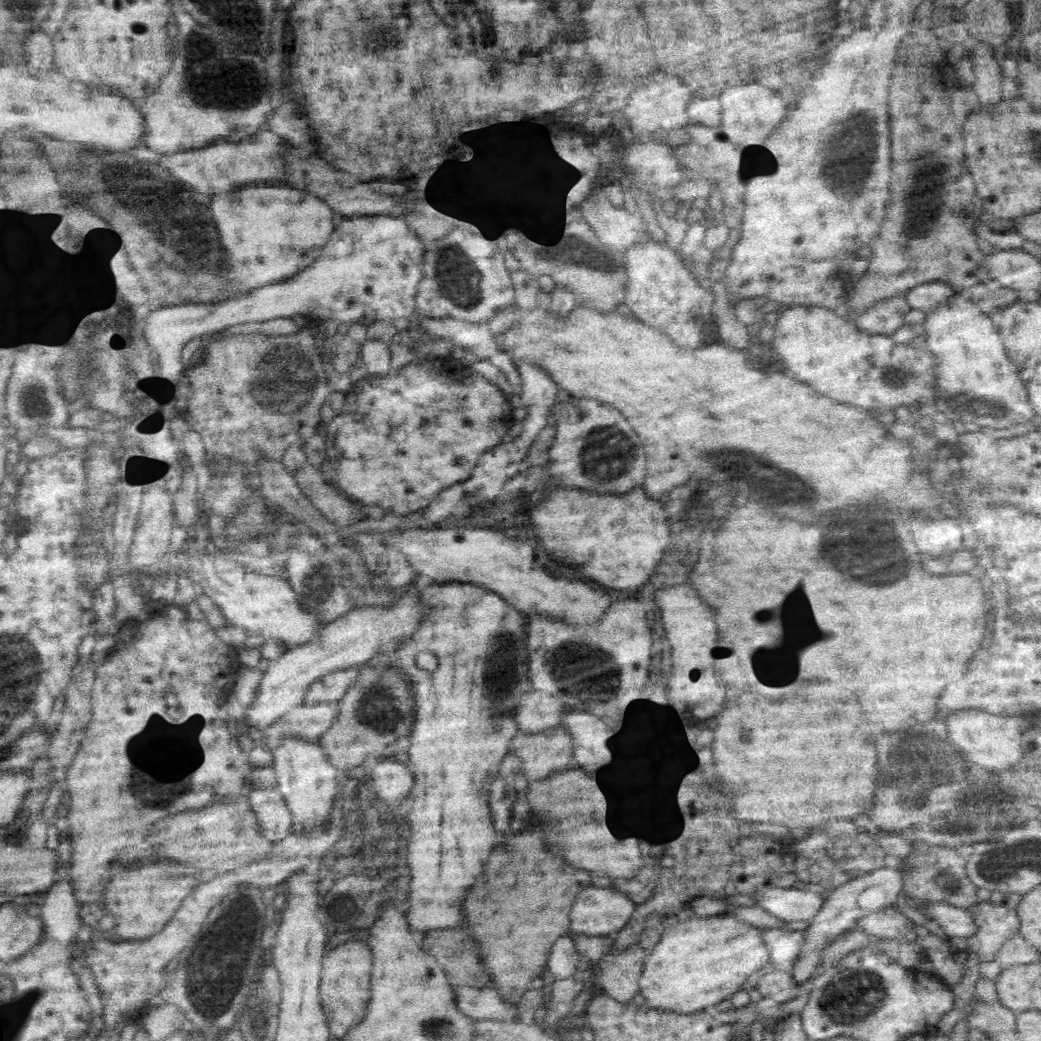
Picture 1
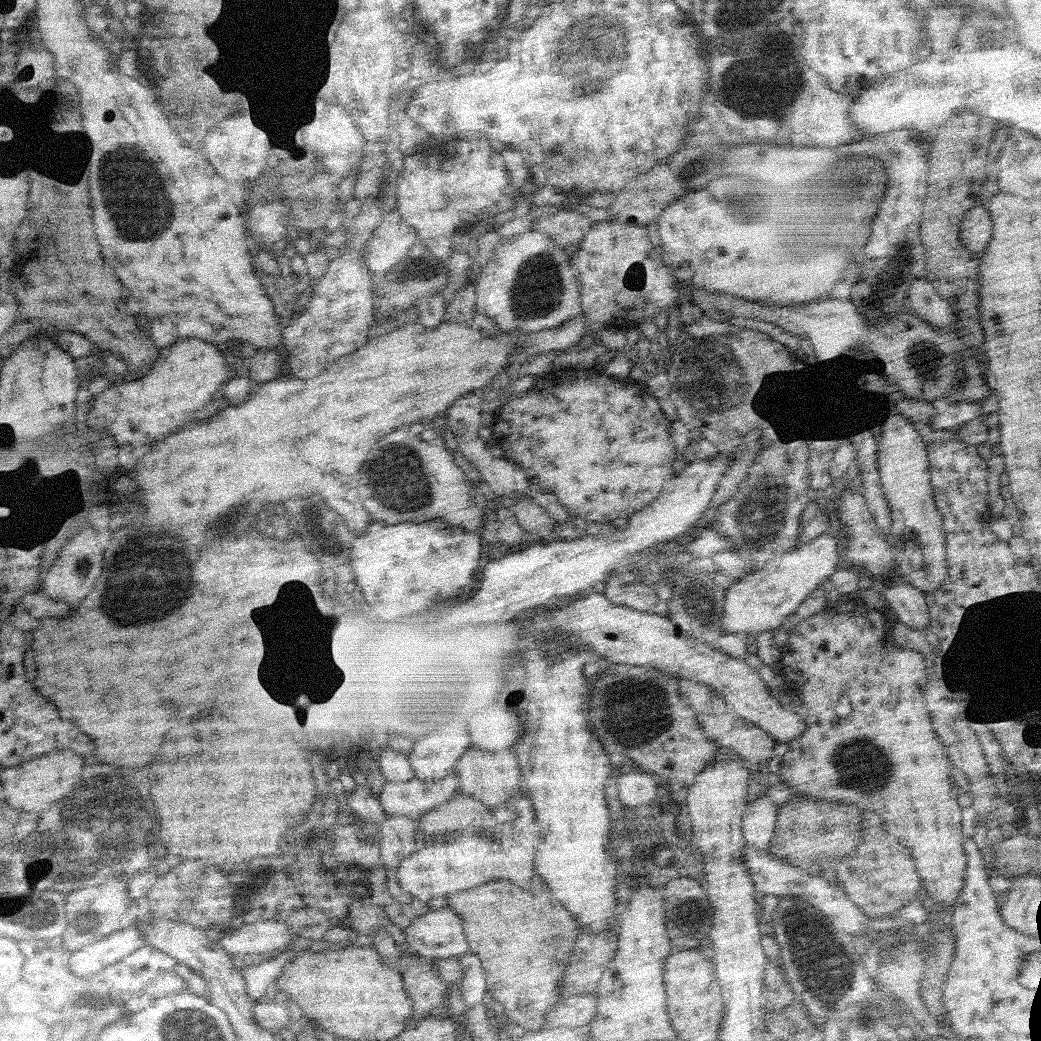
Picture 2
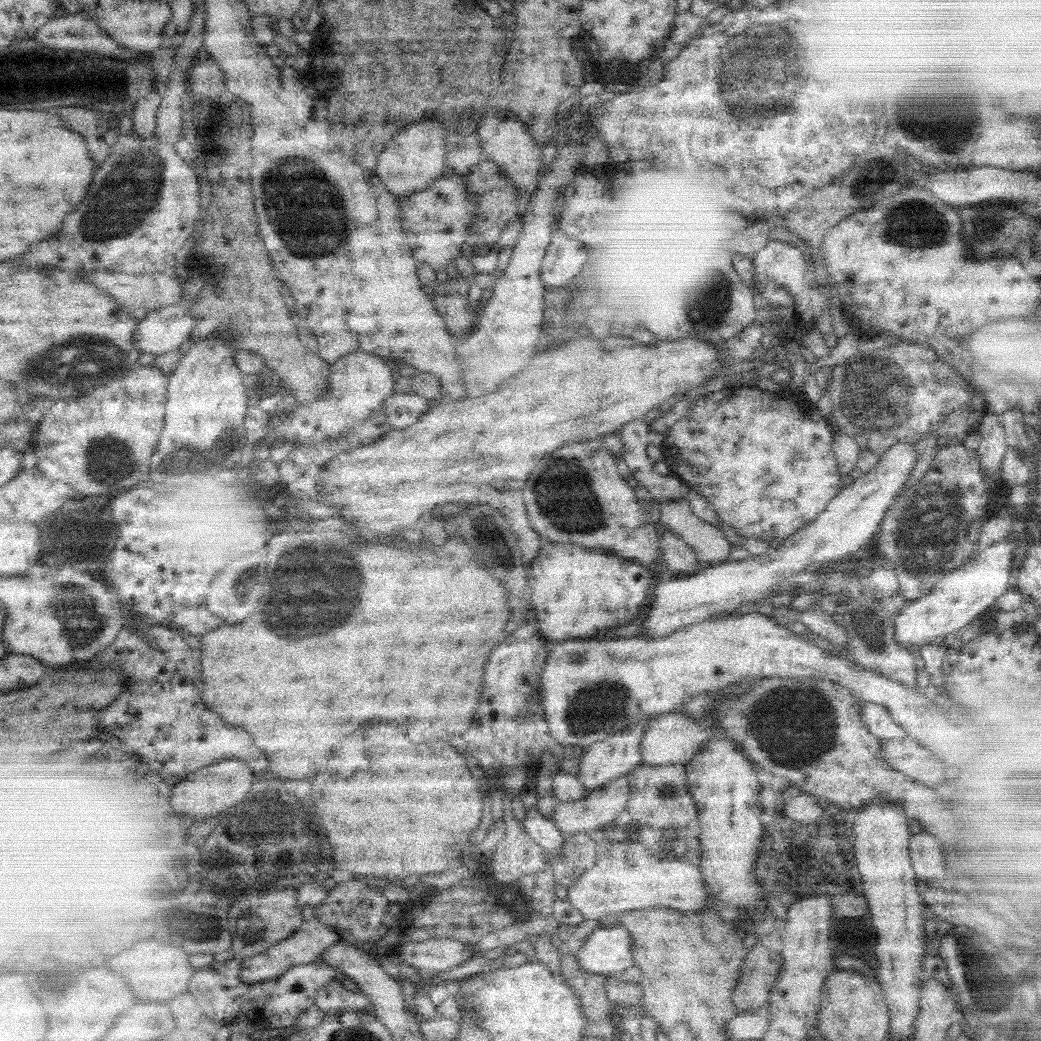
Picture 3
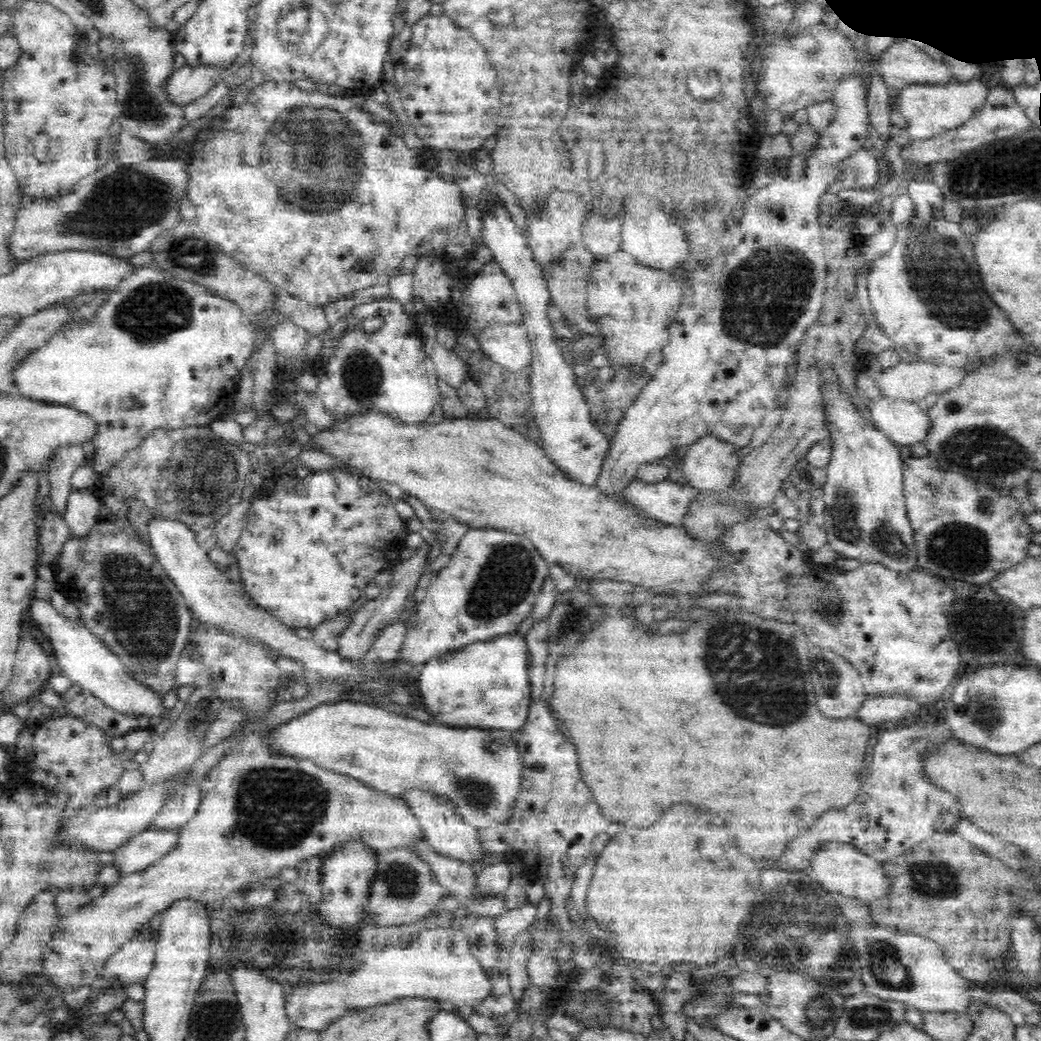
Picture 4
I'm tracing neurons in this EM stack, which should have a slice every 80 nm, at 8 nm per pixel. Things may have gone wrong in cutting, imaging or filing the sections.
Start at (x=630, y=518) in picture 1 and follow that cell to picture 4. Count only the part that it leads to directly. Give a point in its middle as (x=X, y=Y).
(x=482, y=687)

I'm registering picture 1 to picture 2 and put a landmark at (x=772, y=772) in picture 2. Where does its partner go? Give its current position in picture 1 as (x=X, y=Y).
(x=252, y=771)

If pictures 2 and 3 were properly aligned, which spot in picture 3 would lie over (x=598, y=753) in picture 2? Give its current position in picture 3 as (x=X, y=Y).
(x=762, y=774)

